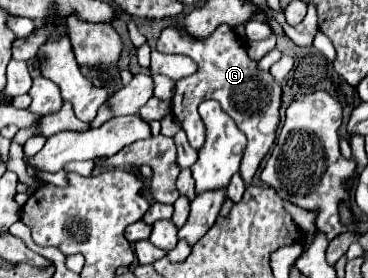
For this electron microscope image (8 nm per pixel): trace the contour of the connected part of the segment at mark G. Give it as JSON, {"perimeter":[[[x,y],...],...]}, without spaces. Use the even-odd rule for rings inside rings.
{"perimeter":[[[221,24],[215,28],[213,34],[207,38],[193,38],[183,28],[169,26],[161,32],[161,38],[157,40],[157,50],[161,54],[185,54],[197,62],[197,72],[193,76],[187,76],[177,82],[175,94],[173,94],[173,114],[179,118],[181,128],[185,130],[189,144],[199,150],[205,144],[205,124],[199,118],[197,106],[203,100],[217,100],[227,116],[231,116],[239,130],[247,136],[247,148],[241,160],[241,178],[245,184],[251,184],[253,176],[259,170],[261,160],[269,152],[275,132],[279,126],[279,108],[281,108],[281,90],[279,84],[271,78],[269,72],[257,72],[257,62],[253,62],[243,42],[233,34],[233,28],[227,24]]]}

